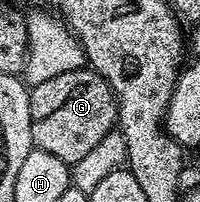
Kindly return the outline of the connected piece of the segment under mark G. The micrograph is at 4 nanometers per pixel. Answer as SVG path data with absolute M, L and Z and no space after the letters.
M83 67L76 71L64 71L52 79L44 79L44 83L30 89L30 114L32 115L32 139L34 148L48 151L48 155L56 155L56 159L64 159L64 163L74 166L84 159L104 135L115 132L118 124L118 100L105 77L101 77L95 69Z

